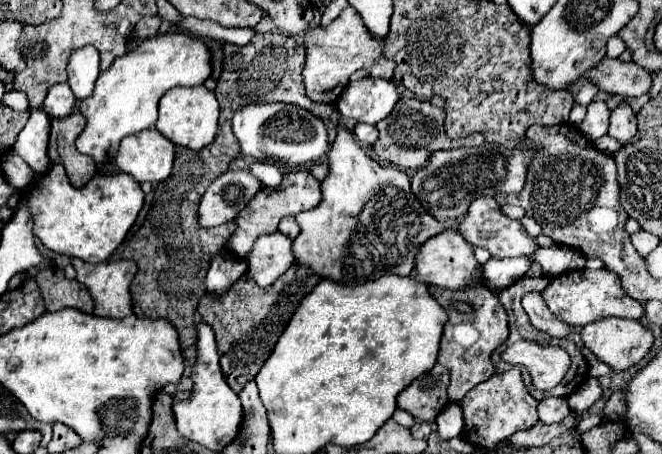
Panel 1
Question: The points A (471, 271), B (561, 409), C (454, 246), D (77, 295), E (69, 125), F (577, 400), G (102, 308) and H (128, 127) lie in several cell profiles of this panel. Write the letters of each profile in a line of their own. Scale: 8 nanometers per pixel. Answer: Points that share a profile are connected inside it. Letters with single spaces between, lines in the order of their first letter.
A C
B
D
E
F
G
H

